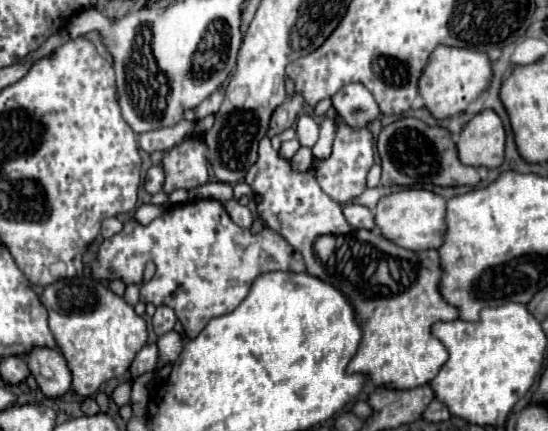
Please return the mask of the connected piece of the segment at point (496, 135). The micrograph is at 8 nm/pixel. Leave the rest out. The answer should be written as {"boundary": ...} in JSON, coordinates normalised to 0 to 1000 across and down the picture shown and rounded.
{"boundary":[[[898,253],[865,267],[836,323],[839,374],[861,387],[912,387],[920,374],[920,341],[920,285]]]}

